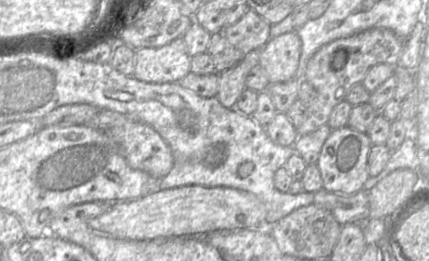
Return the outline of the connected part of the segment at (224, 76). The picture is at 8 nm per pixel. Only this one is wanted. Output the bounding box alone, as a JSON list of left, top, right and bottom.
[216,50,260,110]

